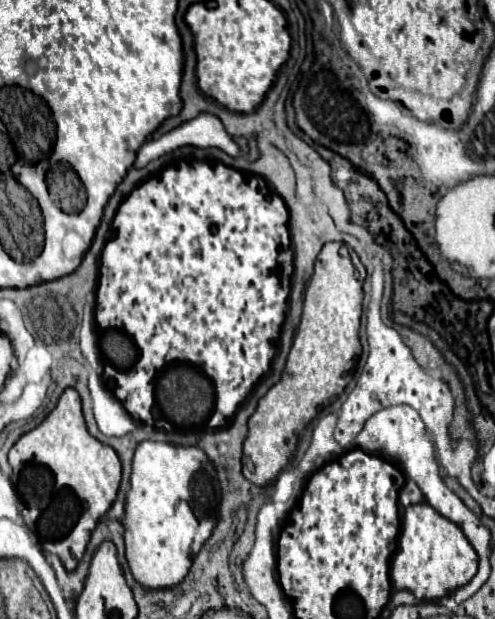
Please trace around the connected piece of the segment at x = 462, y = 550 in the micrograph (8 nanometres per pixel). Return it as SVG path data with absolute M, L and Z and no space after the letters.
M428 503L404 509L400 523L400 547L392 559L390 575L394 589L410 591L418 601L436 601L466 585L478 569L478 555L458 525L444 519Z

